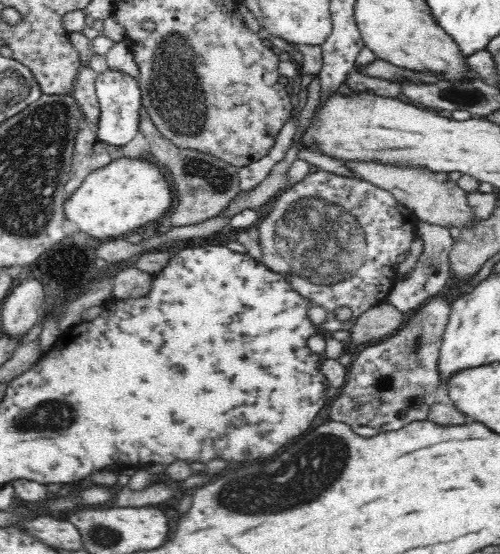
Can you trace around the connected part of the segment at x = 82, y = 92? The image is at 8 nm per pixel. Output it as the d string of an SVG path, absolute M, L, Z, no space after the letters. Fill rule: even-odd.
M82 67L75 78L75 85L71 94L79 104L83 116L96 125L98 125L101 113L95 88L97 75L98 73L92 68Z

